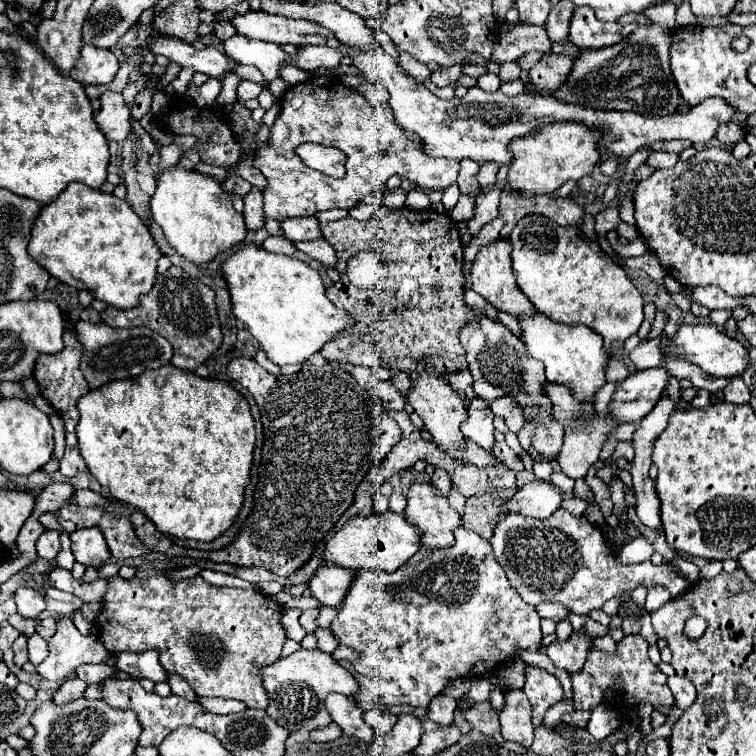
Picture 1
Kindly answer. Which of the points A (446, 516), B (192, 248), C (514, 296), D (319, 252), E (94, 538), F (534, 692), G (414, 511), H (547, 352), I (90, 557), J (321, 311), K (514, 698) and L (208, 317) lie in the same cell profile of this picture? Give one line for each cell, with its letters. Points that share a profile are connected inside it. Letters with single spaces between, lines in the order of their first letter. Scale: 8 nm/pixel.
A G
B
C
D
E I
F
H
J
K
L

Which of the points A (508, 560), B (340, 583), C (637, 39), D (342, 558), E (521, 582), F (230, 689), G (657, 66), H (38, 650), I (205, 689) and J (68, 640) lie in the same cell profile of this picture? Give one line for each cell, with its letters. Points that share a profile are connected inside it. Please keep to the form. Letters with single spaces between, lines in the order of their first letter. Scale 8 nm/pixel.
A E
B
C G
D
F I
H
J

